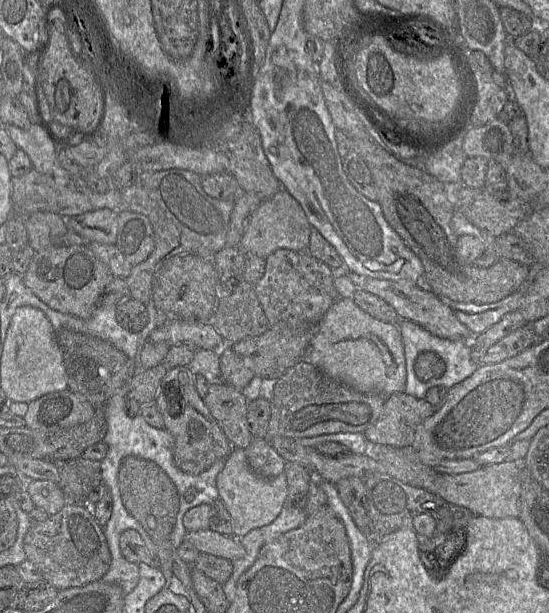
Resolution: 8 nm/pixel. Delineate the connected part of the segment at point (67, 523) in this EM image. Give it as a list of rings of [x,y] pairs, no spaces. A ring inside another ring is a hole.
[[[68,502],[44,522],[32,525],[25,534],[23,547],[26,559],[35,564],[43,580],[58,591],[100,580],[111,563],[104,529],[96,520],[91,506],[83,502]]]

